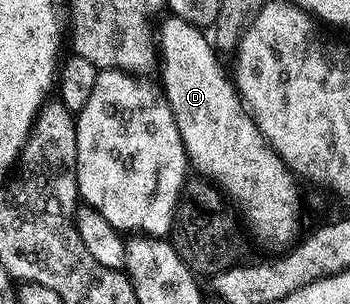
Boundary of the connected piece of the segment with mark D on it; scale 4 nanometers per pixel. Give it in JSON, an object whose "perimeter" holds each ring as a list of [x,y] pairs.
{"perimeter":[[[169,17],[164,25],[162,22],[161,32],[159,39],[161,42],[161,71],[163,67],[163,83],[161,82],[161,90],[164,95],[167,96],[167,104],[171,106],[171,112],[173,117],[177,121],[177,129],[181,133],[181,141],[183,142],[183,147],[187,150],[187,162],[196,172],[207,171],[207,176],[214,175],[214,179],[218,182],[223,183],[223,186],[227,187],[229,191],[232,191],[235,197],[234,206],[237,208],[238,214],[241,216],[243,214],[243,219],[247,222],[247,227],[251,230],[251,235],[259,243],[264,243],[264,248],[267,249],[287,249],[292,246],[295,242],[295,234],[297,233],[297,215],[301,211],[301,205],[299,205],[299,183],[300,180],[297,178],[295,172],[291,171],[290,168],[283,164],[283,158],[280,157],[278,153],[274,151],[271,147],[264,147],[263,143],[260,142],[259,135],[256,135],[255,127],[252,127],[250,120],[252,117],[243,115],[243,111],[240,110],[239,103],[243,100],[243,96],[240,95],[238,87],[235,86],[232,76],[229,74],[225,68],[219,64],[219,59],[217,56],[216,48],[213,46],[212,40],[207,39],[200,28],[195,27],[193,24],[189,24],[184,20],[176,17]]]}

